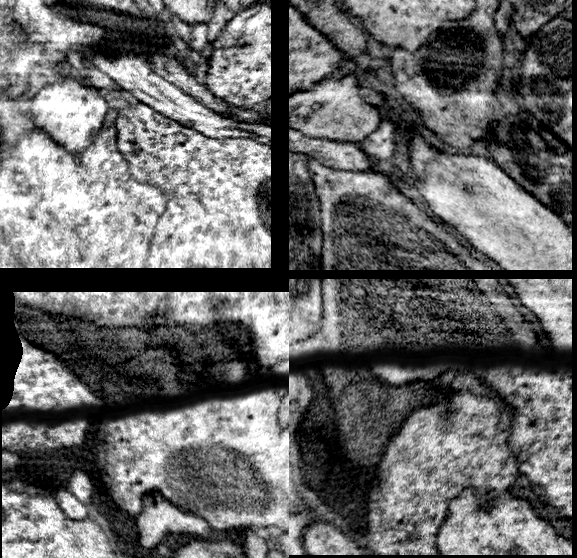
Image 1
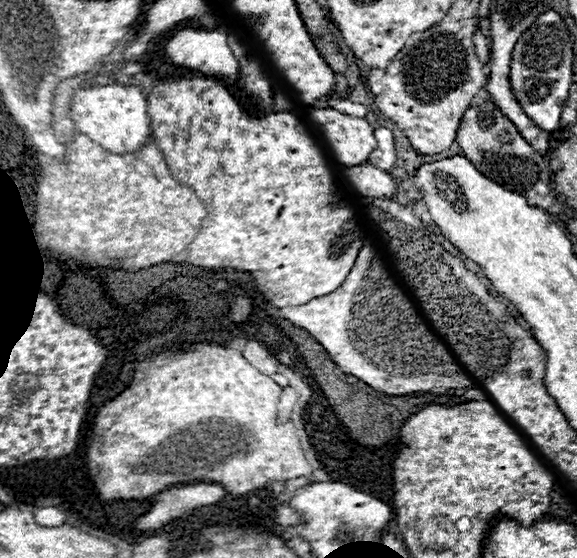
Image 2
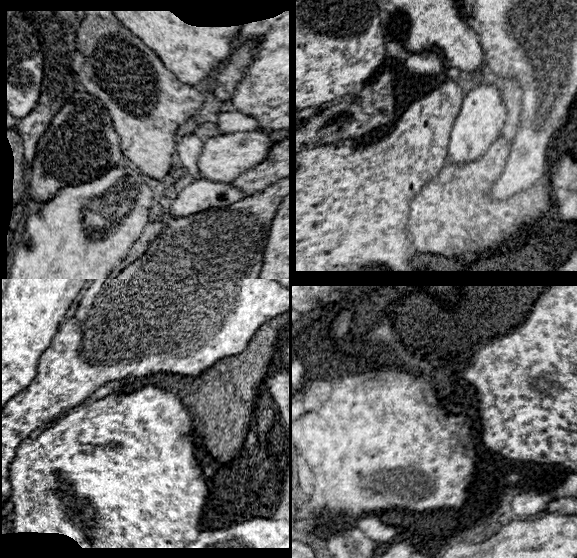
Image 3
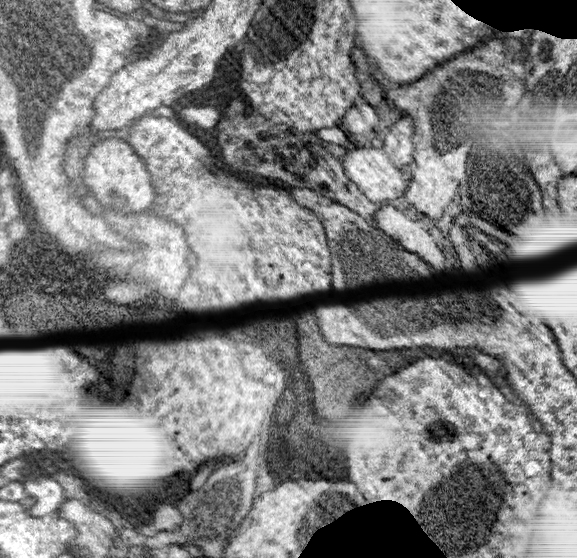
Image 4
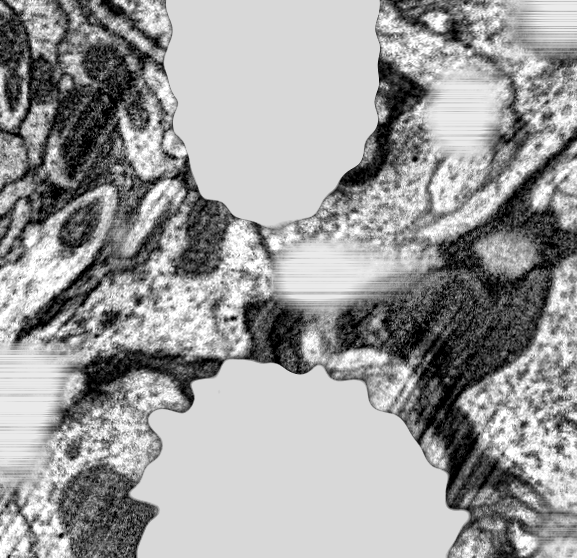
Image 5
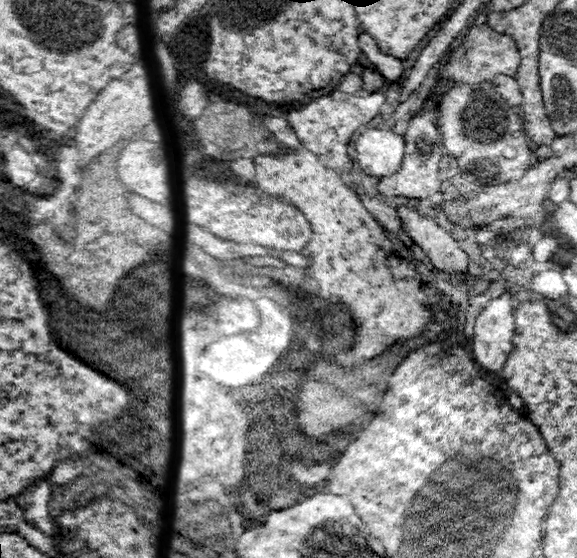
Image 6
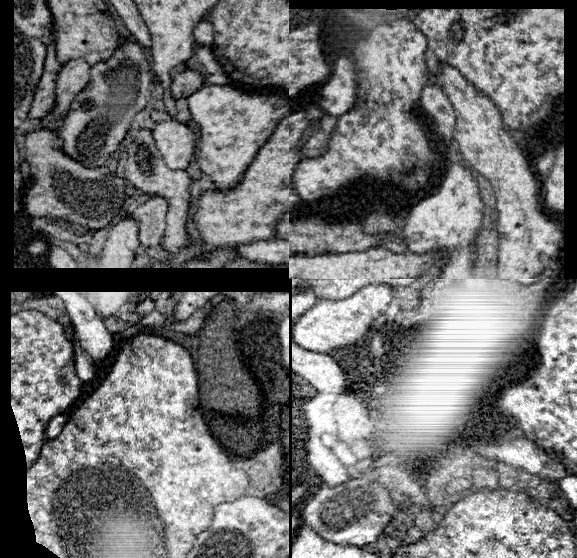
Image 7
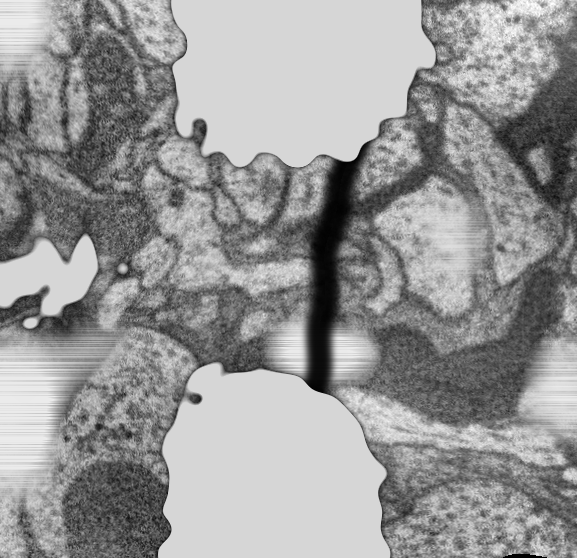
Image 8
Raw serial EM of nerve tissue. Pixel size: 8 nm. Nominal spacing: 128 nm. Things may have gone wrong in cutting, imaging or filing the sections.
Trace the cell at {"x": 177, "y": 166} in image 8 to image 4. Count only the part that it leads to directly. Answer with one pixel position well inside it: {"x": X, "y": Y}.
{"x": 372, "y": 171}

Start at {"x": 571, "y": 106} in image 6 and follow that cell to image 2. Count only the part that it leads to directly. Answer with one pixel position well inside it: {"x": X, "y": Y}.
{"x": 541, "y": 69}

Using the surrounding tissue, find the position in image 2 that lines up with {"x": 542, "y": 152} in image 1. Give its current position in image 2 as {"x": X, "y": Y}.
{"x": 508, "y": 135}

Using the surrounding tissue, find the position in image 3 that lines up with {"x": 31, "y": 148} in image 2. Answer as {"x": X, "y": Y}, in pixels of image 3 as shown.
{"x": 554, "y": 131}

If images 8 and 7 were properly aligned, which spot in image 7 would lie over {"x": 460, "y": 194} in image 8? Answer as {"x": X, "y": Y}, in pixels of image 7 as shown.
{"x": 480, "y": 212}

